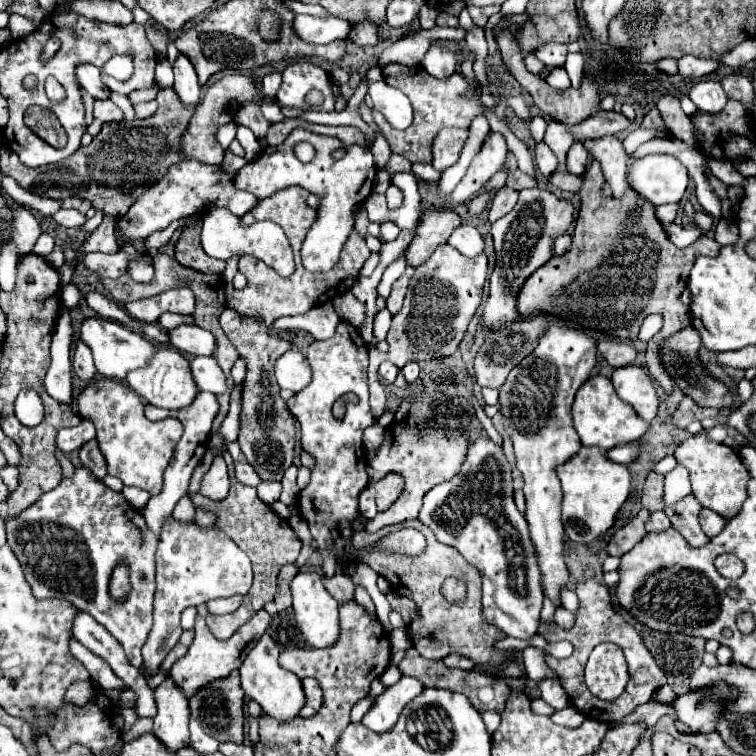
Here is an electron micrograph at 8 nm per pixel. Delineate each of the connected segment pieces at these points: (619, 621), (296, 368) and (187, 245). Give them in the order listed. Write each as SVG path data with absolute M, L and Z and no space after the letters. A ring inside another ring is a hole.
M586 580L586 582L580 582L576 586L576 594L580 598L580 606L578 606L578 612L576 612L576 622L572 628L564 630L564 628L558 628L558 624L554 622L544 622L540 620L540 628L538 628L538 634L544 636L548 642L556 642L556 640L568 640L574 644L574 654L568 658L568 660L556 660L552 658L550 654L546 654L546 664L558 672L562 676L562 686L564 690L568 692L570 700L574 706L578 706L582 710L582 714L586 714L588 718L596 718L596 720L602 720L606 724L614 722L614 720L620 720L624 718L626 714L630 714L636 706L640 706L642 702L648 702L652 692L656 688L660 688L662 684L666 684L666 674L660 670L660 666L656 664L656 660L652 658L650 650L642 644L642 638L638 636L638 632L632 628L632 624L624 618L622 610L614 604L612 600L612 594L608 590L608 586L600 584L600 582L594 582L594 580ZM600 642L614 642L616 646L622 648L626 660L628 660L628 672L630 672L630 680L624 688L624 694L620 694L620 698L616 700L600 700L600 698L594 698L592 694L588 694L588 688L584 684L584 666L586 666L586 660L590 656L590 652L594 650L594 646L598 646Z
M288 350L276 362L276 380L280 388L300 392L310 384L312 368L298 350Z
M200 222L192 224L182 230L180 240L176 244L176 260L192 270L204 272L204 274L222 274L226 268L226 262L220 262L216 258L208 258L200 246Z

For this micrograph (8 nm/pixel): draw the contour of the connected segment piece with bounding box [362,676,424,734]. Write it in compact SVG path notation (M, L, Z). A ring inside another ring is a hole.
M402 676L394 686L390 686L382 696L376 698L376 704L372 710L364 716L362 724L378 734L390 732L402 714L404 706L412 702L416 696L424 692L424 684L416 678Z

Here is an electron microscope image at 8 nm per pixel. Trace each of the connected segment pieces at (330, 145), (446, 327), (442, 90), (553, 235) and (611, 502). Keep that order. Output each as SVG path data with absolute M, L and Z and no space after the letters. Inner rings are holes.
M296 128L290 132L286 142L280 144L272 154L270 154L270 146L268 146L254 162L248 162L236 174L234 184L238 190L252 192L256 198L268 198L274 192L284 190L288 186L300 186L300 188L308 190L310 194L316 194L320 198L318 218L314 220L314 224L306 236L306 244L302 250L302 262L304 262L304 268L310 272L328 272L338 262L340 250L346 244L346 240L354 228L354 208L360 206L372 192L368 186L372 164L374 164L374 160L372 160L370 148L346 146L338 138L320 136L320 134L312 134L308 130ZM296 142L308 142L316 148L316 156L310 164L302 164L294 156L292 146ZM336 148L344 148L346 154L342 160L334 160L330 156L332 150L336 150Z
M448 244L438 246L434 254L416 268L414 276L410 278L404 306L392 318L392 326L386 338L390 344L390 362L398 368L404 368L408 362L452 356L458 350L466 328L482 302L486 272L486 254L468 258Z
M394 62L394 64L382 66L382 74L390 86L402 90L410 98L412 108L414 108L414 122L410 128L400 132L400 130L392 128L384 120L384 116L378 114L376 110L372 112L374 122L380 128L380 132L384 134L384 138L388 140L392 154L400 154L400 156L408 158L410 162L430 164L432 162L432 140L442 128L446 128L446 126L468 128L476 116L484 114L484 104L480 100L480 92L476 92L472 98L466 98L468 92L472 92L474 82L470 82L462 72L454 72L452 76L438 80L438 78L432 78L422 66L404 66L404 64Z
M530 188L522 190L514 210L492 224L496 248L496 268L490 276L490 294L482 312L482 328L496 332L520 318L516 298L528 276L554 256L554 240L564 234L574 220L574 208L568 200L558 200L552 192Z
M582 448L576 456L570 458L570 462L558 466L556 472L564 492L562 500L564 532L572 542L588 546L612 528L618 510L630 496L632 476L624 464L608 460L596 448Z

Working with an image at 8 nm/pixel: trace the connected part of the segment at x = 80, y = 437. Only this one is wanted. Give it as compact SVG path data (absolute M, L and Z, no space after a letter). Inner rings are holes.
M82 418L82 422L74 428L60 428L58 430L56 446L64 454L68 454L72 450L78 450L80 446L84 446L92 438L94 438L94 424L88 418Z

